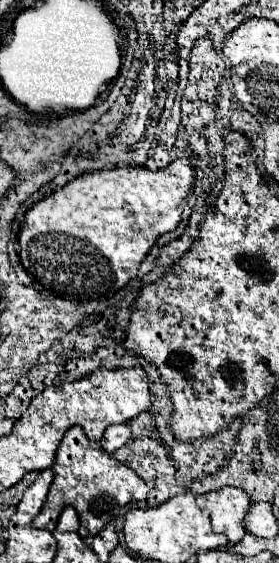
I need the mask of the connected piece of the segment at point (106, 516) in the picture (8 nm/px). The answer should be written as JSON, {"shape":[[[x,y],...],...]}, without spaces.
{"shape":[[[73,426],[65,432],[65,436],[57,448],[53,472],[55,472],[55,480],[49,488],[43,510],[33,518],[33,526],[53,532],[63,508],[71,506],[79,514],[81,538],[85,542],[89,542],[95,534],[99,534],[99,530],[103,530],[103,526],[113,522],[119,516],[121,508],[125,508],[127,504],[133,504],[133,502],[143,502],[149,492],[145,482],[131,468],[127,468],[125,464],[115,460],[105,450],[95,448],[93,442],[85,436],[81,426]]]}

